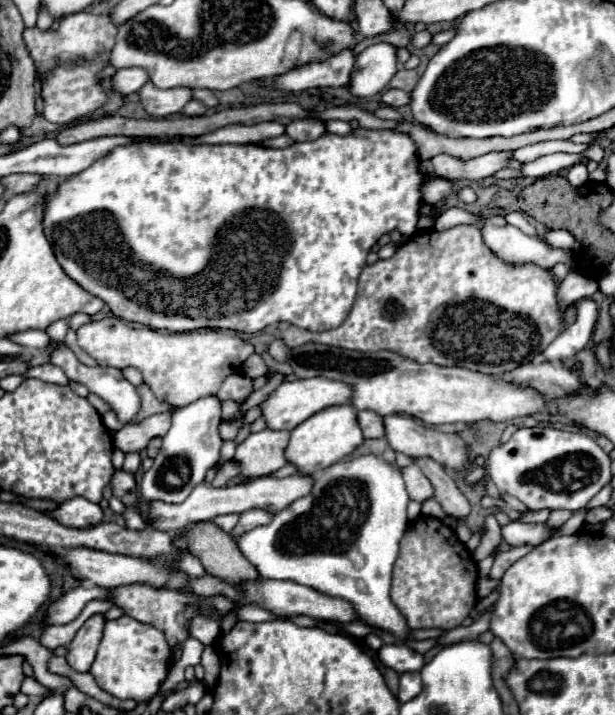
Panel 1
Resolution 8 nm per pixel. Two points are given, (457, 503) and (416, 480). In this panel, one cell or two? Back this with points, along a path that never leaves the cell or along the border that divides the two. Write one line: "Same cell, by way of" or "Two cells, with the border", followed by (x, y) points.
Two cells, with the border (414, 463), (417, 464), (417, 466), (423, 471), (423, 474), (425, 474), (425, 476), (429, 478), (431, 484), (433, 484), (434, 499)

